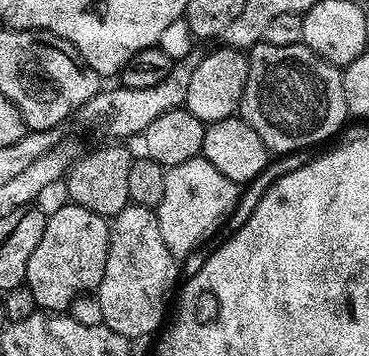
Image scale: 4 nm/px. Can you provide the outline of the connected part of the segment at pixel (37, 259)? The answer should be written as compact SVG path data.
M70 203L47 218L45 234L29 258L25 287L35 299L36 309L47 314L63 314L82 292L94 293L105 274L105 258L109 254L111 230L104 217Z

